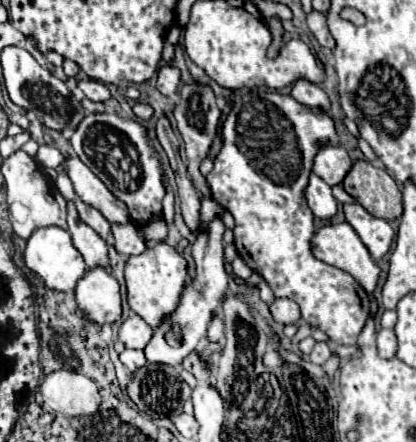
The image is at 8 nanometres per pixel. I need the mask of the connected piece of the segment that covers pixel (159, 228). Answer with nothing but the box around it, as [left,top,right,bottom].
[143,220,168,242]

